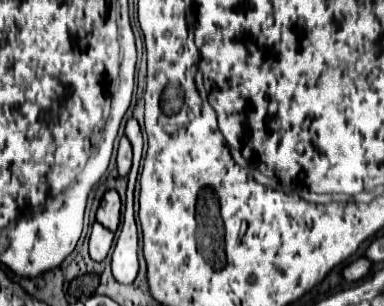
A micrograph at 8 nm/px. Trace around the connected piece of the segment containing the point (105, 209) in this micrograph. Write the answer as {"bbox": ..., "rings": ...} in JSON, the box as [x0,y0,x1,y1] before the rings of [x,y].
{"bbox":[97,190,121,232],"rings":[[[107,190],[97,208],[97,222],[101,222],[107,230],[115,232],[119,226],[119,212],[121,212],[119,194],[115,190]]]}

